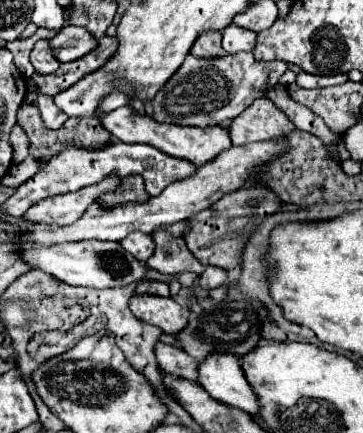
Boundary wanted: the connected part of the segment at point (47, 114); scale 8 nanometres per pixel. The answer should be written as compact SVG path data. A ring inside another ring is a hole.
M38 93L36 105L38 105L40 113L42 113L44 125L50 127L50 129L58 129L58 127L62 127L62 123L68 119L68 117L54 105L54 99L48 97L48 95L40 95L40 93Z

